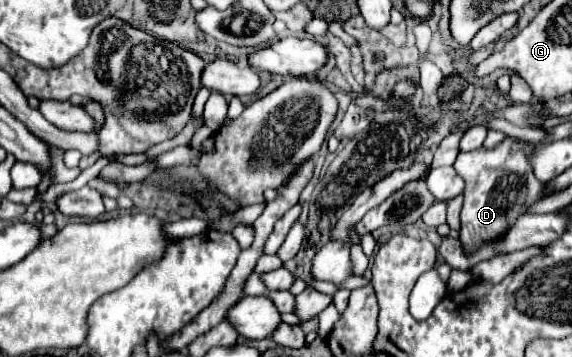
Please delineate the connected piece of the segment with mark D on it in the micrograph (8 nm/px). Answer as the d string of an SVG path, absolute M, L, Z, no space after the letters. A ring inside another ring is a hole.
M512 138L504 140L494 150L478 148L470 152L460 152L454 162L454 170L466 182L466 210L462 210L460 228L460 242L466 254L476 250L476 246L482 246L484 242L494 242L496 238L502 238L504 230L508 230L508 226L512 226L516 218L528 212L528 176L534 174L522 150L510 154L510 144Z

